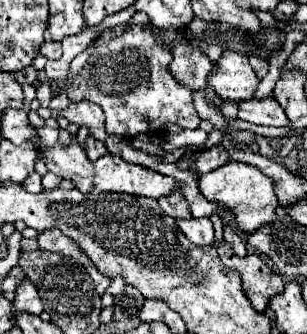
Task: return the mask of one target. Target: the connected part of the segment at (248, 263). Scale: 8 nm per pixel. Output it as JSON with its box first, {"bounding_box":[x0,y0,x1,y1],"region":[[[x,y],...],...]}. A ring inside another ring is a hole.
{"bounding_box":[215,240,283,312],"region":[[[221,240],[215,244],[223,264],[235,268],[241,274],[241,286],[251,306],[259,312],[265,312],[267,300],[283,290],[283,278],[275,274],[259,254],[247,254],[245,258],[235,256],[229,242]]]}

